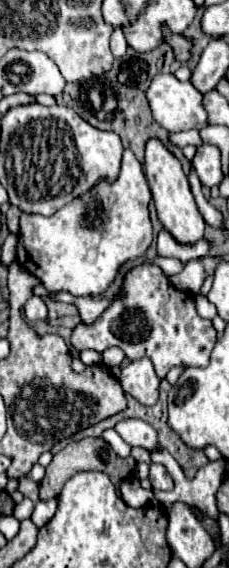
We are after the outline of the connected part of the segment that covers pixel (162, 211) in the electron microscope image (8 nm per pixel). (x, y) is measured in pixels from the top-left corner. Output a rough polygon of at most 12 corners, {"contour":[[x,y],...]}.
{"contour":[[145,144],[157,216],[179,242],[201,240],[205,220],[179,158]]}

